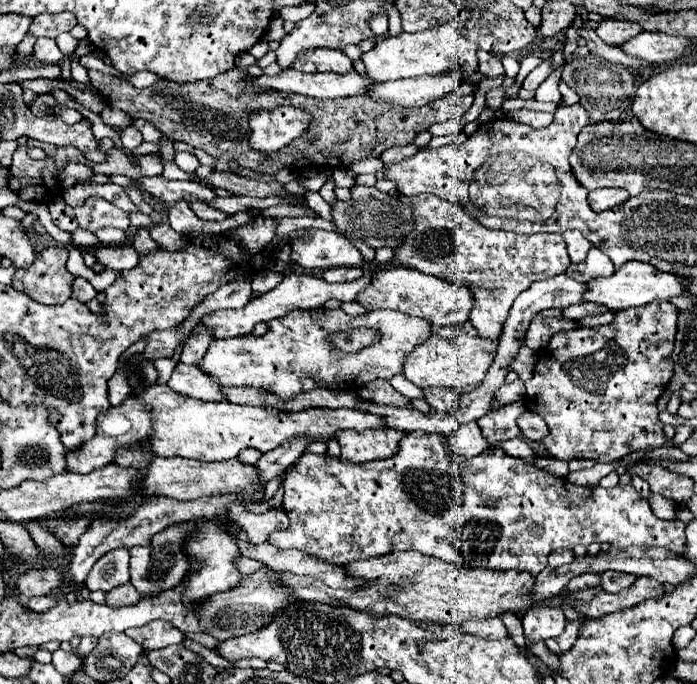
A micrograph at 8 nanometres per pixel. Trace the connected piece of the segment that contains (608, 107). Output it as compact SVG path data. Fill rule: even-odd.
M578 57L564 63L562 69L562 81L580 95L580 105L588 111L590 123L602 123L602 121L618 121L620 115L626 111L626 107L632 105L636 87L632 75L622 67L608 63L602 57Z

